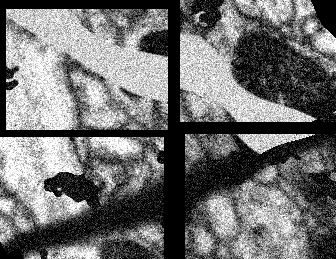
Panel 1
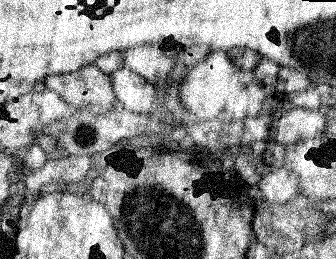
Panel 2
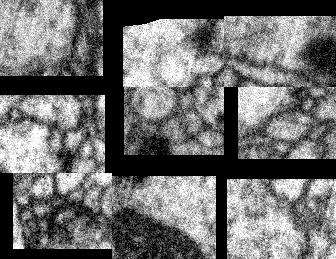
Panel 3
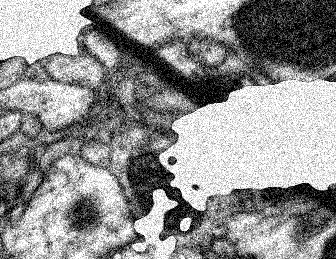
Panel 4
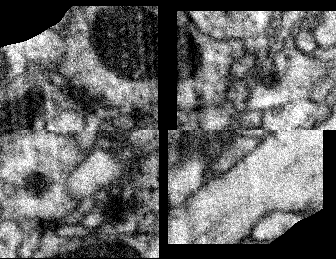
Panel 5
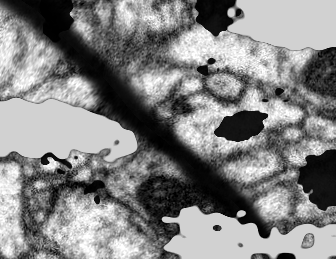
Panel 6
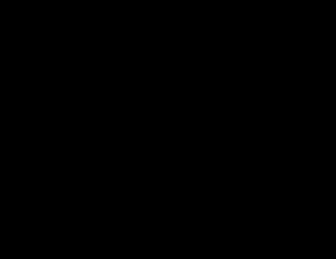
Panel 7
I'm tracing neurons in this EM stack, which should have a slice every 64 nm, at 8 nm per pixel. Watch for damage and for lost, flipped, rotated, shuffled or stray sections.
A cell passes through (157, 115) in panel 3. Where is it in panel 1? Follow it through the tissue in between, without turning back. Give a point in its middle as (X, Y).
(120, 146)

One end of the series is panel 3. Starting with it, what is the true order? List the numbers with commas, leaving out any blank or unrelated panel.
3, 6, 2, 1, 5, 4

